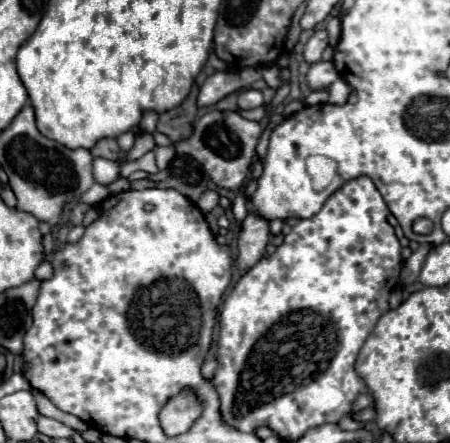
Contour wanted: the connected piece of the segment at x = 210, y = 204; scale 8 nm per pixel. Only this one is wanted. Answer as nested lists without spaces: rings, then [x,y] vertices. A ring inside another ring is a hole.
[[[206,191],[196,204],[202,213],[210,213],[218,205],[218,193],[216,191]]]

